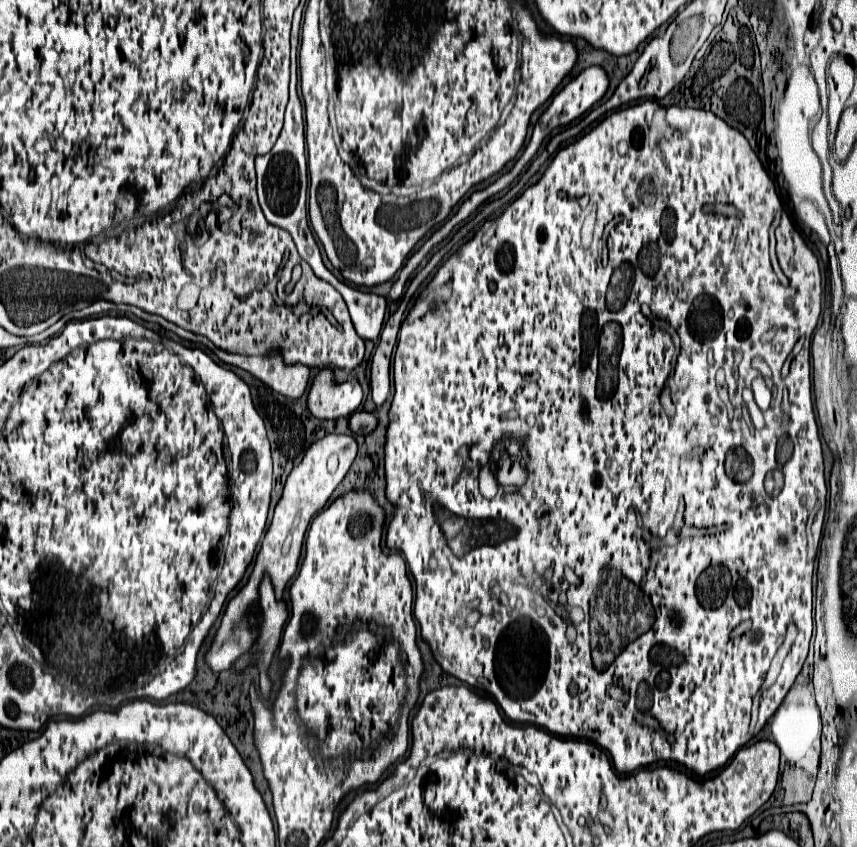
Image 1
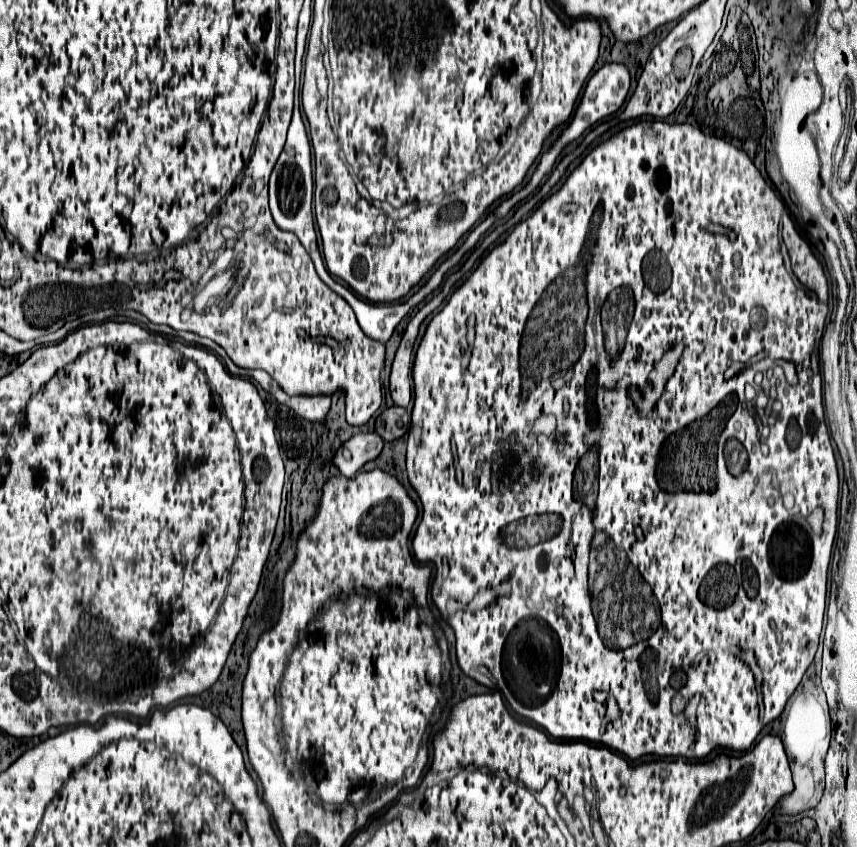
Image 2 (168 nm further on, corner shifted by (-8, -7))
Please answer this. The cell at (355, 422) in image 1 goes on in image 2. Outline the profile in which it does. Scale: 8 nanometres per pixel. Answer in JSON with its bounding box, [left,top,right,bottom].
[375,407,409,441]

